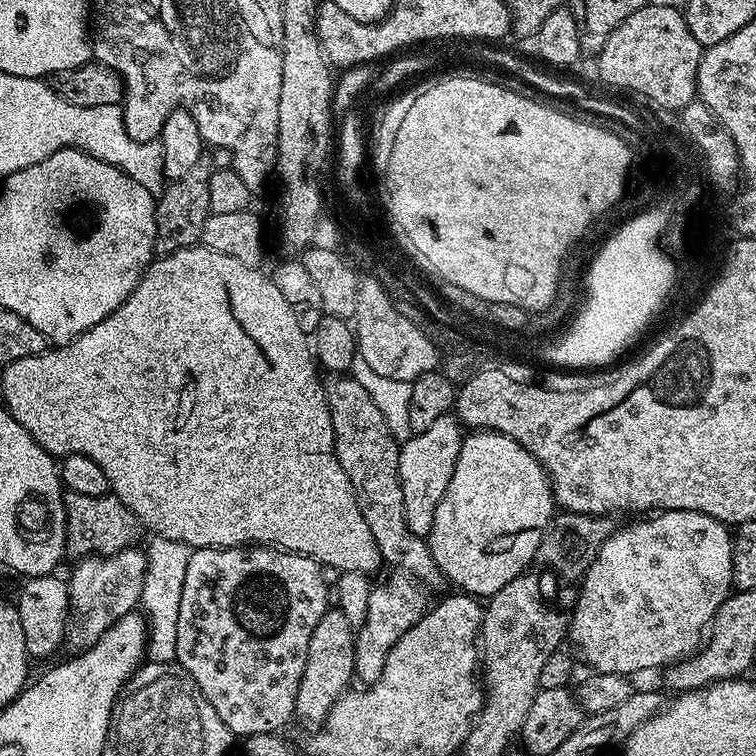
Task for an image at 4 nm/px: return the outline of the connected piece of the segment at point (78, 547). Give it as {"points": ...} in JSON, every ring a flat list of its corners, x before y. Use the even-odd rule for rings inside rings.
{"points":[[64,493,64,521,66,522,66,552,69,557,109,556,141,542,142,525,139,518,119,498,111,494,90,498,87,494]]}

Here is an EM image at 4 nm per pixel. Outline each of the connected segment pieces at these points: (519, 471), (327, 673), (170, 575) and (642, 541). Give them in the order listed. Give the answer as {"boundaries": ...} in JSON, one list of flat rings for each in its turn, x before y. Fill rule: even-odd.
{"boundaries":[[[472,430,460,441,454,478,434,510,434,522,426,537,428,548,449,585,457,584,461,593,487,598,502,590,506,582,514,582,535,561,540,540,557,508,548,473,521,444,501,432]],[[332,606,318,618,314,634,310,634,310,650,306,654,306,670,298,686,296,716,312,726,323,725,332,708,349,691,356,675,356,632,350,618]],[[152,536,149,541,148,546,145,545,144,548,147,568,143,578,140,603,149,629,146,656,151,663,173,663,177,652,178,611,181,605,182,587,192,550,182,542,161,536]],[[667,510,657,511,655,514,649,515,647,518,640,518,637,524,628,524,625,528,617,527,610,538,606,538,606,542,602,542,602,550,598,550,598,554,594,558,594,562,588,567,588,571,584,573,582,577,582,585,584,584,584,589,578,592,576,596,576,607,572,609,572,622,570,625,570,640,576,643,575,651,578,653,580,651,580,656,585,660,586,663,592,667,591,671,593,673,601,672,602,674,618,674,619,676,631,677,632,672,644,672,647,668,657,668,657,670,663,669,665,666,670,664,676,664,680,660,687,660,697,648,701,647,702,641,705,639,708,625,712,623,714,614,720,606,724,599,733,591,734,585,732,583,732,538,733,533,730,531,729,525,723,524,721,520,715,520,710,518,710,514,702,514,701,512,669,512]]]}

